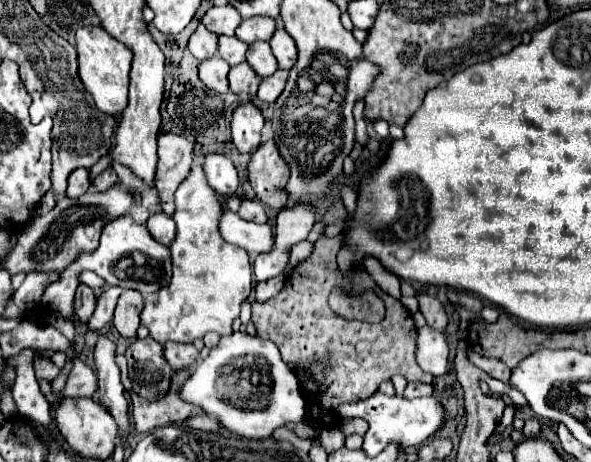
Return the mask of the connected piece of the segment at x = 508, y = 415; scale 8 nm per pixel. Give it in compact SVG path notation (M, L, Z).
M507 405L504 412L503 412L503 416L496 428L496 430L494 431L494 434L499 434L501 432L503 432L503 430L511 425L513 423L513 419L514 419L514 412L516 410L516 407L513 405Z

